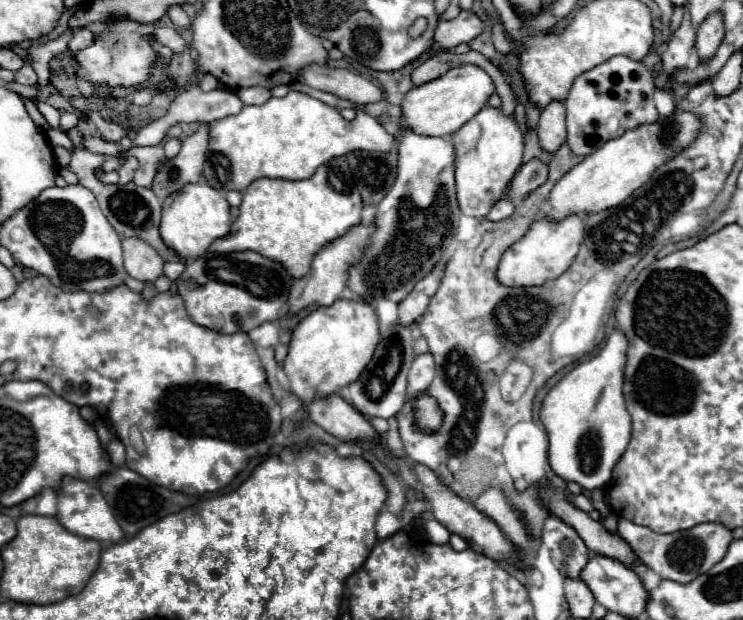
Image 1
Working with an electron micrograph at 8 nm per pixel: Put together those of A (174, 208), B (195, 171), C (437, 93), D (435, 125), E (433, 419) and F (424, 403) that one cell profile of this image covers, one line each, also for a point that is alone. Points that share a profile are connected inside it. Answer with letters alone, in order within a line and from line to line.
A
B
C D
E F

